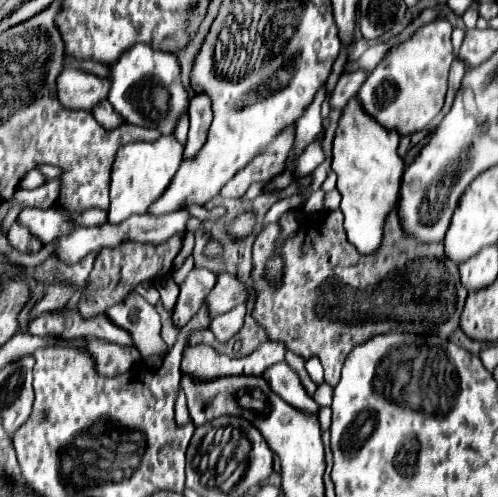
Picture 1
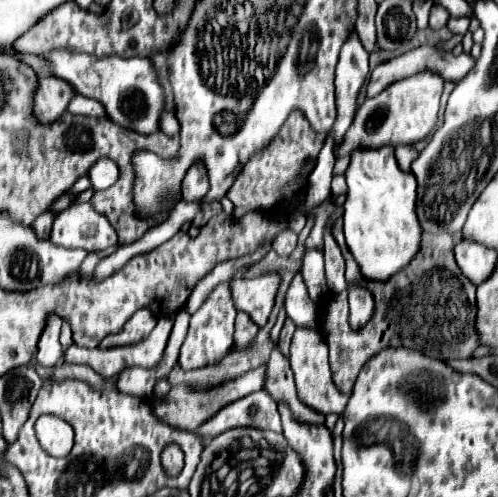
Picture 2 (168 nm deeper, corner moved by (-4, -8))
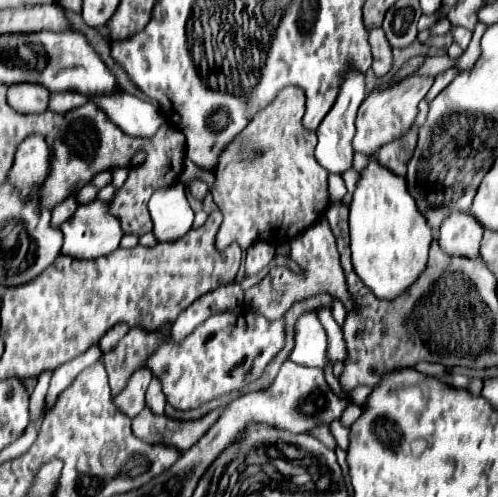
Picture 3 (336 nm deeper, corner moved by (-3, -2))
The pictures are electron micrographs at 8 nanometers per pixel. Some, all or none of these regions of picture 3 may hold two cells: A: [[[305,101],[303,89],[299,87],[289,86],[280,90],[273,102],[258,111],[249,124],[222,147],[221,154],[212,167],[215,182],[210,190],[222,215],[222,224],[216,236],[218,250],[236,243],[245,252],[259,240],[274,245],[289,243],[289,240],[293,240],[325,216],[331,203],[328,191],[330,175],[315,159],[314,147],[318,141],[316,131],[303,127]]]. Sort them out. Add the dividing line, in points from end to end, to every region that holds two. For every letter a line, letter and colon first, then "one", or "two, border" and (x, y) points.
A: one

